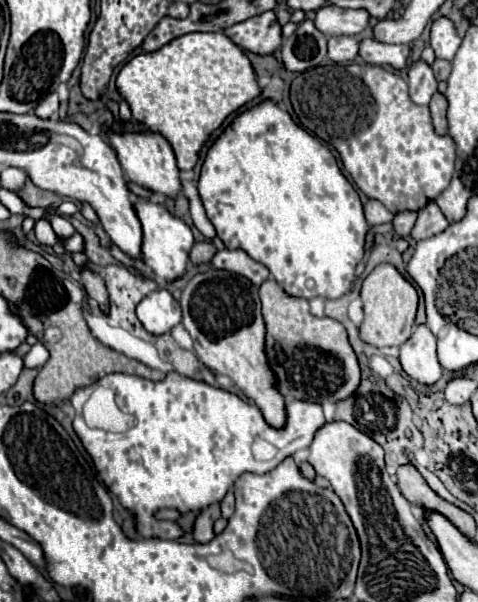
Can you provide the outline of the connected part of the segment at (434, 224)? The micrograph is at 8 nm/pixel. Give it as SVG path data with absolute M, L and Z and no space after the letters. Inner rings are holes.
M430 201L424 209L418 211L418 219L416 219L416 225L412 227L412 237L416 241L420 239L428 239L436 233L442 233L450 223L446 221L446 217L442 215L442 211L438 209L438 205L434 201Z

